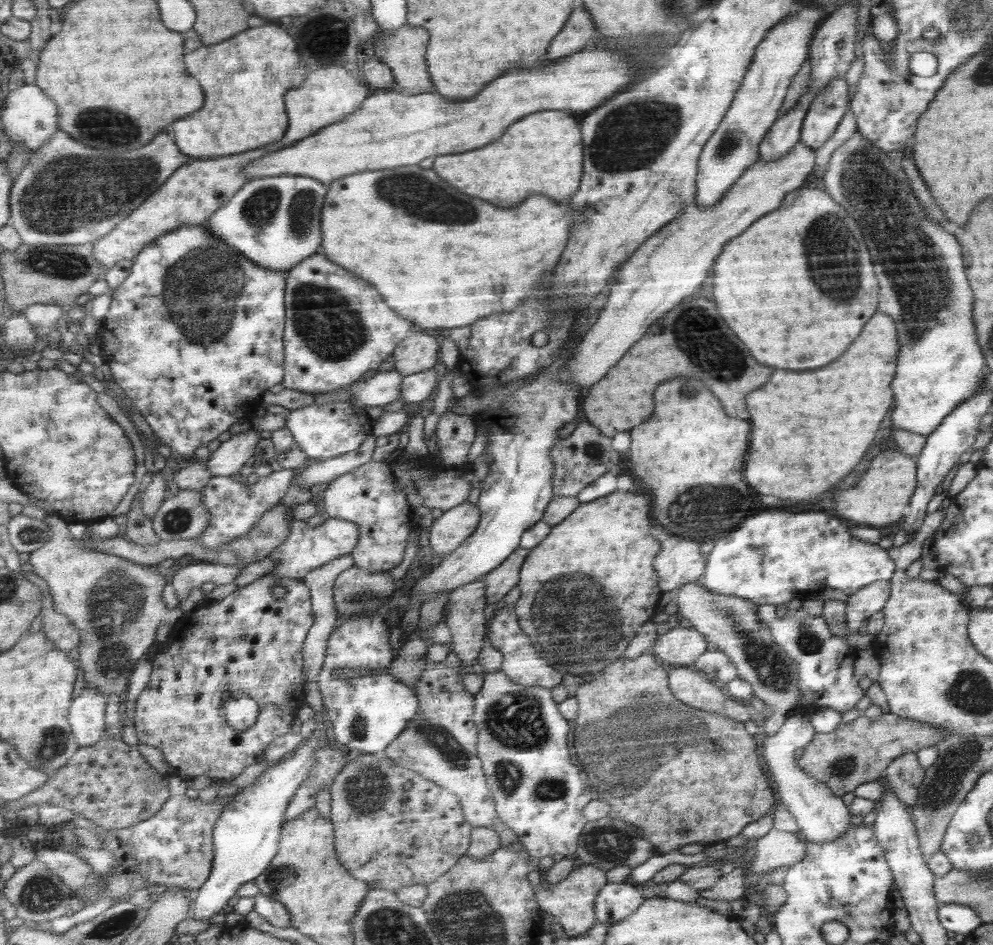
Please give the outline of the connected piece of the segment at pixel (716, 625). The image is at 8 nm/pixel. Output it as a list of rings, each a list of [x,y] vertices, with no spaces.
[[[691,582],[671,592],[672,600],[678,605],[678,613],[688,620],[696,631],[712,642],[717,650],[724,652],[734,664],[738,676],[746,680],[754,690],[753,695],[764,701],[773,713],[760,726],[761,734],[774,736],[784,721],[795,714],[802,692],[798,690],[797,663],[774,643],[769,628],[758,616],[760,603],[735,594],[714,594],[704,583]]]

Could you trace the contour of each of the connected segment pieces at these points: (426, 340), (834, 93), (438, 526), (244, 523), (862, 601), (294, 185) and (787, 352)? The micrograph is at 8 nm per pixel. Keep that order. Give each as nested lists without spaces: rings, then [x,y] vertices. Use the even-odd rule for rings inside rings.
[[[416,329],[414,334],[406,337],[394,354],[395,370],[402,375],[411,375],[430,370],[438,358],[438,342]]]
[[[835,78],[813,100],[802,125],[802,144],[814,152],[834,134],[838,123],[849,109],[848,85],[844,78]]]
[[[467,500],[453,509],[443,511],[430,528],[429,543],[432,554],[445,557],[460,548],[476,532],[481,517],[480,508]]]
[[[284,469],[273,472],[266,478],[259,478],[252,485],[237,476],[214,476],[210,484],[202,489],[205,503],[212,513],[212,520],[206,532],[199,537],[199,541],[206,549],[219,549],[246,534],[265,512],[280,504],[280,498],[286,494],[293,476],[295,476],[295,469]]]
[[[876,581],[849,595],[845,620],[849,632],[863,632],[868,618],[883,609],[891,591],[891,581]]]
[[[306,176],[258,178],[242,186],[237,197],[209,218],[209,230],[258,267],[289,272],[321,250],[321,210],[329,185]]]
[[[802,187],[789,193],[785,200],[786,202],[782,202],[782,210],[774,209],[774,214],[766,213],[764,217],[753,222],[754,226],[750,226],[750,230],[746,230],[746,234],[742,234],[742,238],[733,238],[734,242],[728,242],[725,245],[726,254],[721,253],[722,258],[717,257],[717,261],[714,263],[712,296],[714,296],[714,302],[718,302],[718,310],[722,310],[722,318],[726,318],[726,322],[730,322],[730,326],[734,326],[734,334],[738,334],[738,338],[742,338],[742,342],[746,342],[746,346],[750,346],[750,350],[754,350],[754,358],[758,358],[758,362],[762,362],[766,366],[784,368],[784,370],[814,370],[814,368],[830,364],[840,354],[844,354],[846,348],[858,338],[858,334],[862,332],[862,328],[870,320],[870,316],[876,314],[878,280],[874,278],[870,252],[866,248],[860,226],[854,222],[852,216],[848,216],[846,209],[831,195],[818,188]]]

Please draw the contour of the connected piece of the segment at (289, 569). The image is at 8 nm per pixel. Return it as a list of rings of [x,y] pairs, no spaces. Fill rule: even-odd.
[[[329,518],[322,525],[310,528],[305,520],[294,519],[287,540],[269,554],[270,558],[275,559],[275,570],[273,569],[271,574],[300,581],[311,570],[334,561],[342,555],[350,555],[356,548],[359,538],[360,526],[356,522],[350,522],[342,518]]]

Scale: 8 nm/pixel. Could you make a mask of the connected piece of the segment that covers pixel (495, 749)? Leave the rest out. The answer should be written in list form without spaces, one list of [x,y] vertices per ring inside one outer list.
[[[502,671],[487,673],[484,678],[484,685],[480,692],[474,695],[474,699],[476,700],[476,712],[473,714],[473,721],[480,731],[477,738],[477,755],[480,756],[481,761],[484,763],[484,772],[485,777],[488,779],[489,789],[494,790],[493,798],[498,798],[497,814],[502,814],[501,821],[519,836],[519,841],[525,846],[525,850],[532,859],[538,860],[544,858],[544,856],[554,856],[554,854],[563,854],[565,857],[574,856],[578,838],[584,832],[585,825],[588,824],[588,820],[584,816],[584,808],[589,802],[593,801],[590,790],[580,778],[578,762],[574,762],[574,738],[570,738],[570,734],[574,734],[574,721],[566,720],[559,713],[558,703],[553,699],[553,692],[550,689],[518,685]]]

